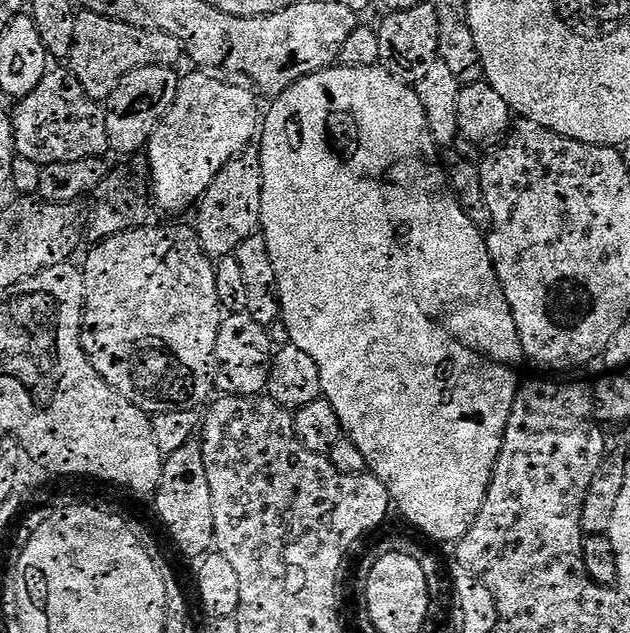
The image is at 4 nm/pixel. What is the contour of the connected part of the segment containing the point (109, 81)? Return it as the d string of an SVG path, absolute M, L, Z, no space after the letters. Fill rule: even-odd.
M87 10L77 15L74 22L74 46L70 57L70 71L78 78L82 90L88 92L91 100L107 101L120 79L143 67L144 61L150 61L156 66L167 61L165 50L168 38L161 32L149 33L148 44L153 49L146 48L142 52L142 36L144 36L143 29L130 26L126 22L111 20ZM142 56L146 60L142 60Z

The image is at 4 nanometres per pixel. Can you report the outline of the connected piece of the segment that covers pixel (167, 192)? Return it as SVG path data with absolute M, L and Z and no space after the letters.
M203 70L193 71L193 76L184 76L172 108L165 114L154 134L148 139L148 168L150 173L150 195L159 211L184 212L188 207L203 200L214 178L235 156L249 147L252 139L257 139L258 125L262 120L262 108L256 105L257 93L240 82L225 82Z

